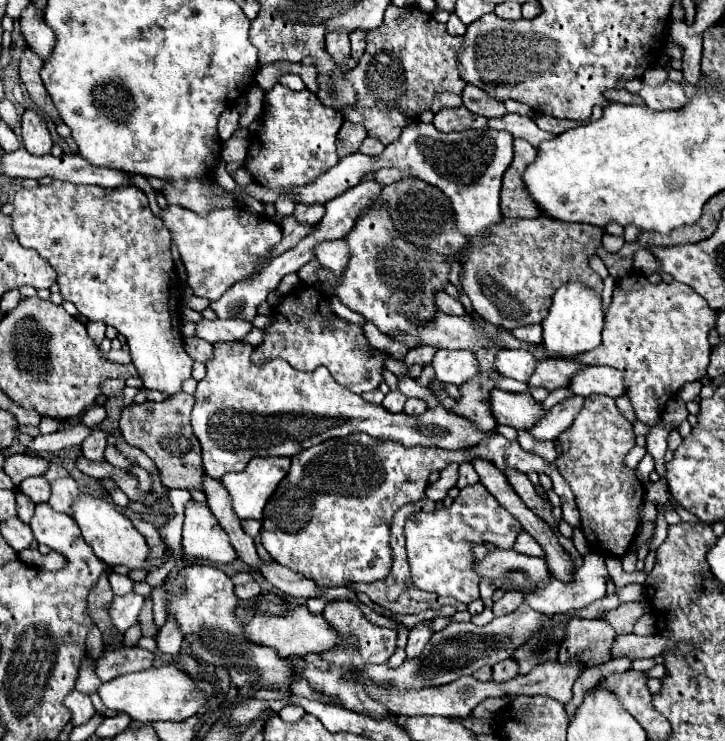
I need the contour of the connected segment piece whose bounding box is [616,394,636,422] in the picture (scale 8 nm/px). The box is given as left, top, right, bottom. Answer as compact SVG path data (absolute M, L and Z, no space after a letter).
M618 396L616 398L616 406L618 406L618 410L630 420L630 422L634 422L636 420L636 416L634 416L634 410L632 410L632 404L630 404L630 400L628 400L628 396Z

